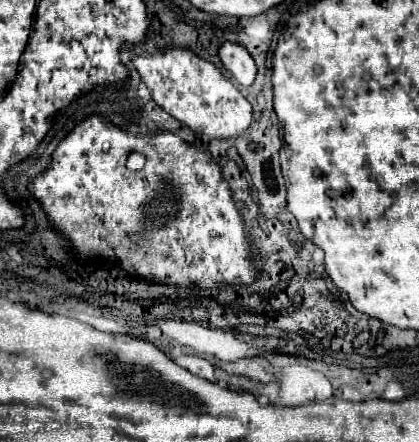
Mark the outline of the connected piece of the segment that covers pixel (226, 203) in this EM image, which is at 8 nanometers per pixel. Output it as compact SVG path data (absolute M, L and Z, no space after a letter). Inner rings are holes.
M89 117L81 121L55 149L53 165L41 177L37 177L29 189L49 215L55 229L65 235L79 257L105 255L117 261L127 261L137 269L137 275L149 281L211 289L219 285L251 285L259 275L261 261L251 257L249 237L243 229L241 213L233 203L227 181L221 175L221 167L211 161L211 155L203 149L185 145L181 137L171 133L161 135L129 135L119 127L107 123L103 117ZM129 153L147 155L143 169L127 171L125 161ZM167 187L173 187L179 199L181 213L167 227L151 227L145 221L145 207Z

